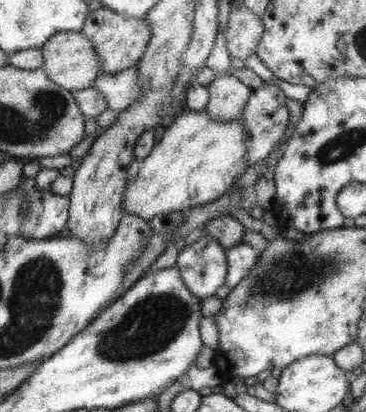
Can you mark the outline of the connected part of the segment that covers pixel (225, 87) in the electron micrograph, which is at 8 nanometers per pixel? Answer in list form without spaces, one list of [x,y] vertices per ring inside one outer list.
[[[217,75],[206,86],[210,98],[205,111],[210,119],[214,121],[240,119],[253,90],[251,87],[232,75]]]

